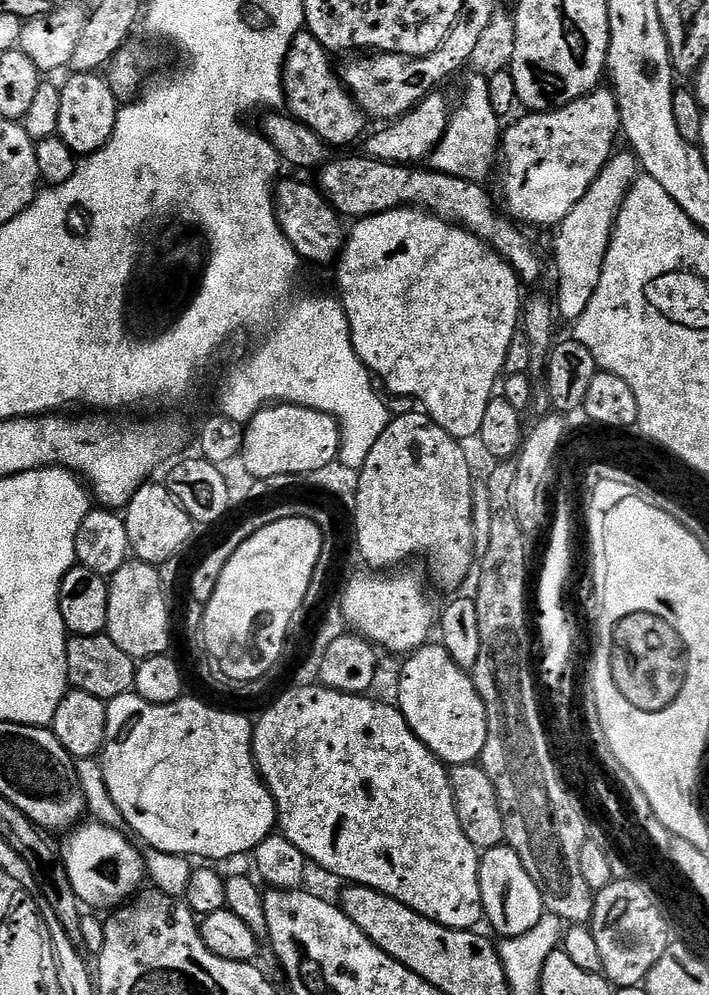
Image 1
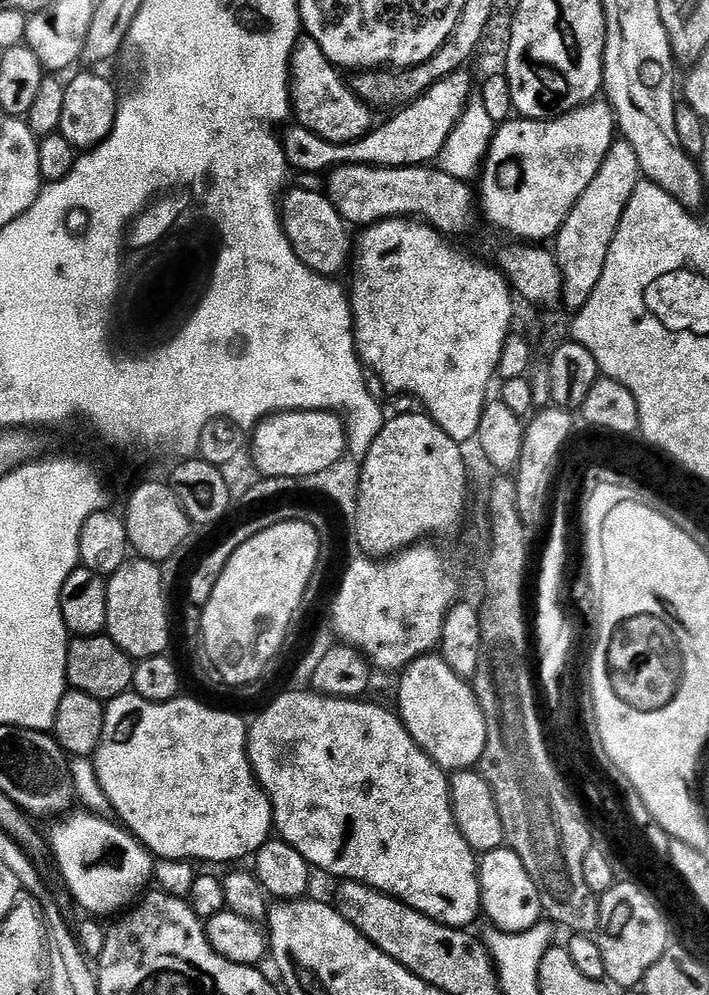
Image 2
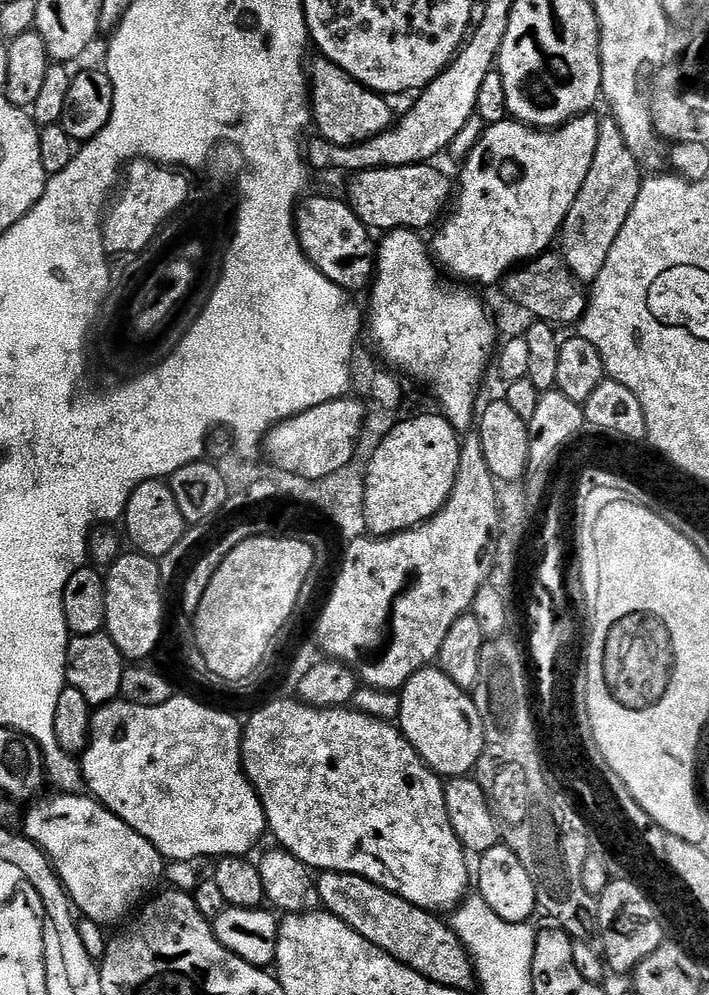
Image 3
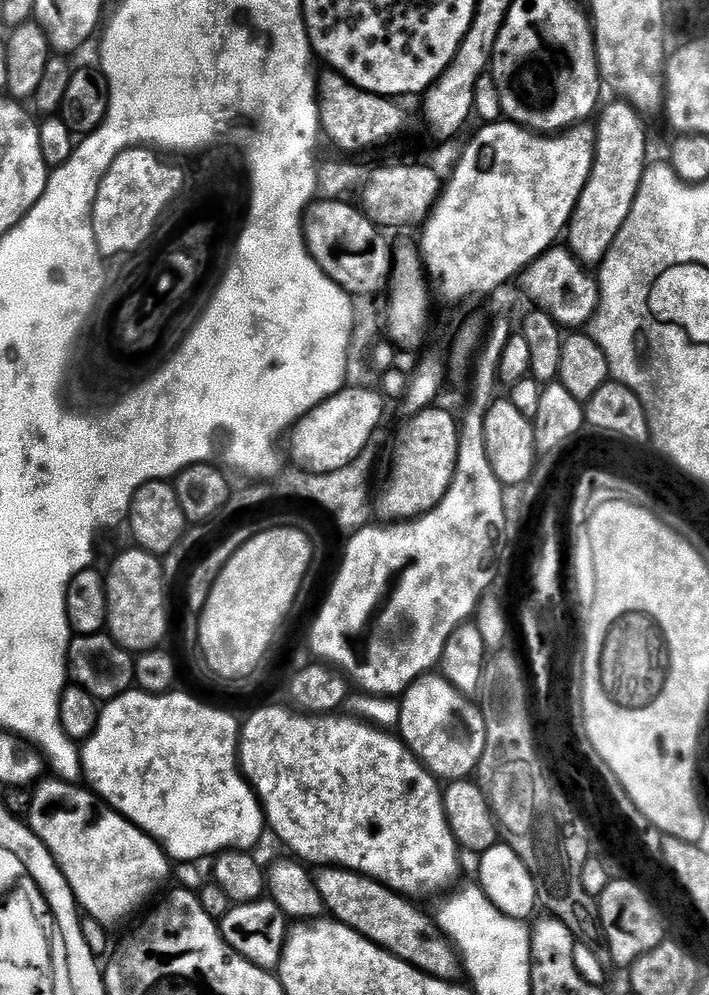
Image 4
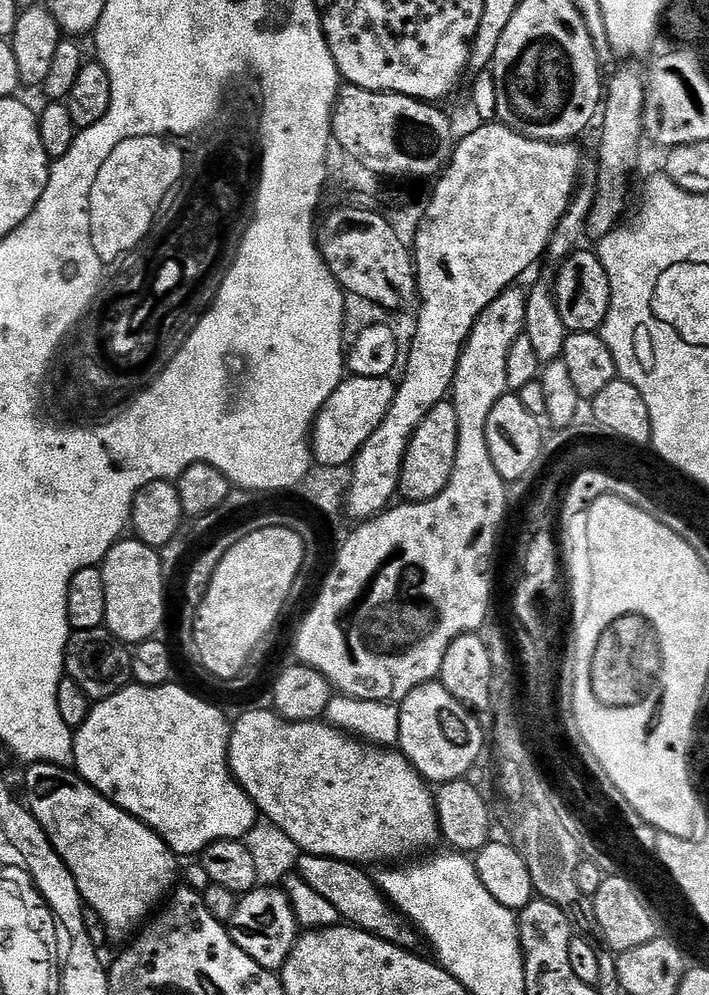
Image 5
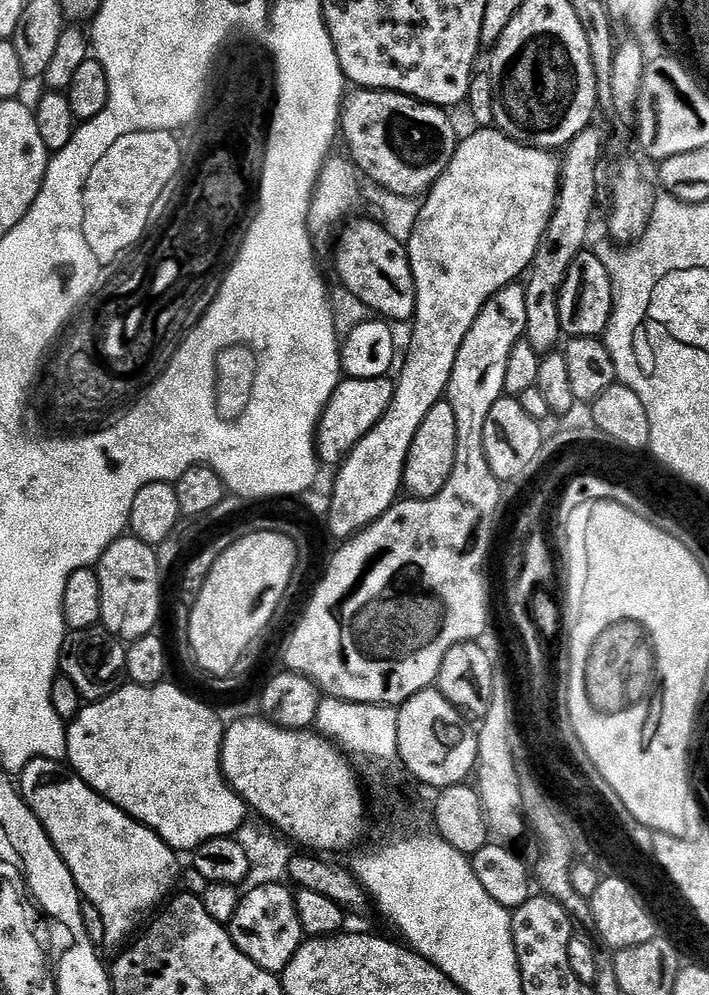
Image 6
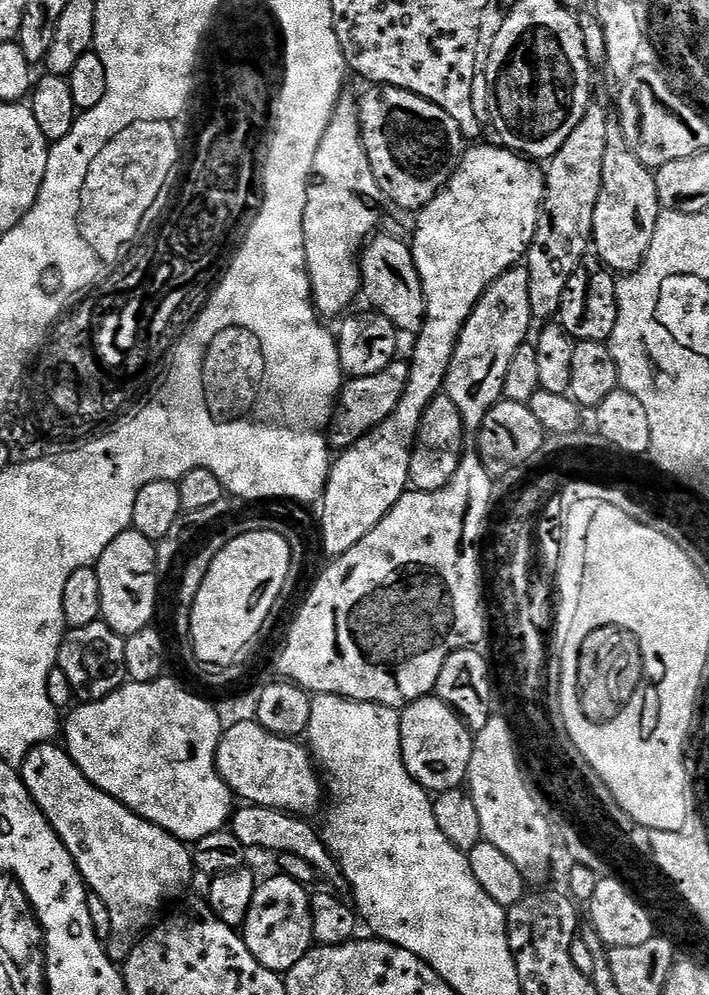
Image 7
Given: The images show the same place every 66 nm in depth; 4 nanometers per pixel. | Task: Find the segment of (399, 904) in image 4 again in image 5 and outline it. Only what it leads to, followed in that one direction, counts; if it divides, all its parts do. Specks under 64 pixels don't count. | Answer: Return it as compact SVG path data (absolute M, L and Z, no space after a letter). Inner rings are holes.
M302 854L297 859L294 872L306 882L306 886L310 886L317 894L322 894L322 898L326 898L326 902L330 902L330 906L338 910L341 921L353 928L360 928L363 932L369 932L379 940L397 944L400 948L412 950L417 947L415 944L418 936L412 925L388 903L373 879L371 882L364 873L367 871L346 860Z

